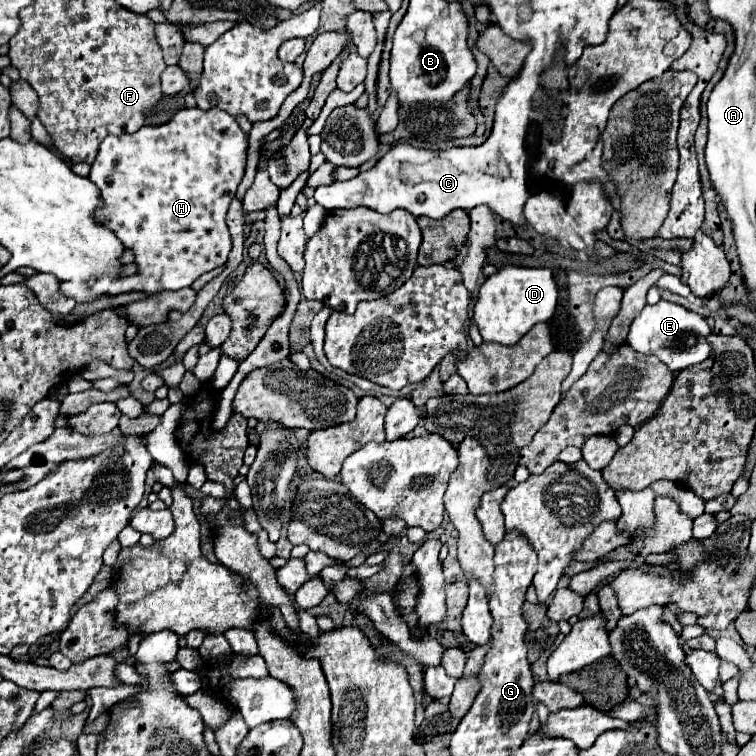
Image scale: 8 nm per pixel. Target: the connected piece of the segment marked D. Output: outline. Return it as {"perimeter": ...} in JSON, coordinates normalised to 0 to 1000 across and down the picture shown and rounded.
{"perimeter":[[[667,352],[656,362],[646,365],[643,373],[635,378],[624,426],[632,431],[640,452],[677,458],[706,429],[725,426],[735,410],[735,399],[738,399],[738,381],[725,354]]]}

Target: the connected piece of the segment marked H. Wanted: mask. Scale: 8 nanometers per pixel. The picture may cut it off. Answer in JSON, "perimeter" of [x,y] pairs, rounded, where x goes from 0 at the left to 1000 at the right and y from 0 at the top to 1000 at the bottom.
{"perimeter":[[[243,143],[243,146],[233,148],[230,156],[225,161],[220,161],[220,164],[188,167],[183,175],[167,177],[167,180],[140,180],[135,185],[132,196],[130,196],[130,204],[127,204],[127,212],[122,217],[116,238],[122,238],[130,246],[132,259],[135,259],[135,280],[130,280],[130,286],[140,286],[140,296],[146,296],[148,307],[153,307],[153,312],[161,317],[164,328],[177,331],[177,341],[180,341],[180,349],[183,349],[183,362],[167,368],[164,381],[156,381],[156,384],[146,384],[146,381],[135,381],[135,378],[130,384],[127,376],[111,378],[111,376],[103,376],[103,373],[79,373],[79,389],[93,392],[101,399],[114,399],[114,397],[124,397],[124,394],[130,394],[135,389],[159,389],[159,386],[172,386],[172,384],[190,384],[193,389],[206,389],[206,386],[214,386],[214,384],[238,384],[238,381],[251,378],[270,360],[278,360],[286,352],[299,349],[302,333],[307,328],[302,299],[299,299],[299,278],[302,278],[302,270],[310,262],[312,249],[315,249],[315,243],[317,243],[317,238],[323,233],[323,222],[325,222],[325,183],[323,183],[323,175],[312,164],[310,153],[304,153],[304,151],[299,151],[296,146],[288,146],[288,143],[280,143],[280,146]]]}

